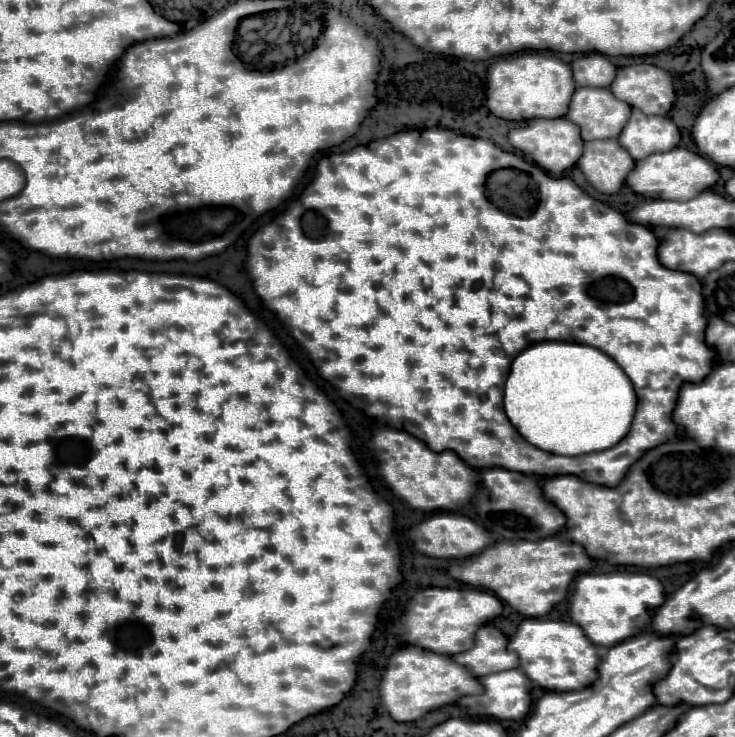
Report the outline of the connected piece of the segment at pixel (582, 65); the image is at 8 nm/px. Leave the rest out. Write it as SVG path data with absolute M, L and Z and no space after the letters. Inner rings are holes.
M589 54L571 62L571 70L577 86L607 88L617 76L617 66L611 64L603 54Z

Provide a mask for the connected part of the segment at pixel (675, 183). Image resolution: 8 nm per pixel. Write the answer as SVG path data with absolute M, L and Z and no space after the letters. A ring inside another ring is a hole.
M673 148L669 152L657 152L639 160L635 170L627 176L627 186L637 194L647 198L695 198L703 190L711 188L719 180L717 166L701 154L695 154L687 148Z

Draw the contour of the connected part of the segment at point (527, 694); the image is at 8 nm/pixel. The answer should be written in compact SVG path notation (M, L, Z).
M505 670L481 678L485 692L479 696L465 696L461 706L469 708L473 716L495 720L525 720L531 710L531 680L519 670Z

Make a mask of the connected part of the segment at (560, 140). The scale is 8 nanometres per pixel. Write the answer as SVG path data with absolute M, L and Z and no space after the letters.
M555 118L555 120L531 120L525 128L515 128L509 132L509 142L527 154L533 162L537 162L541 168L545 168L551 174L563 174L565 170L573 168L577 160L583 154L583 138L579 126L575 126L567 118Z

